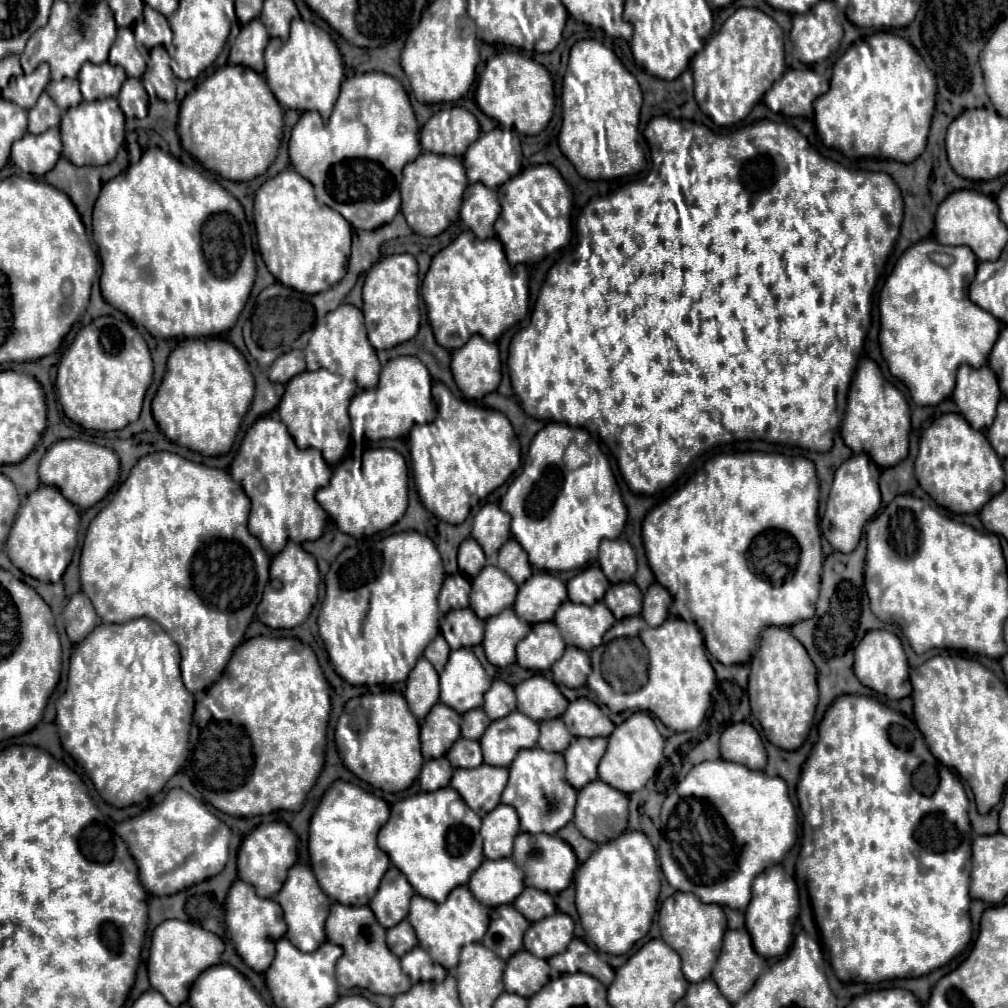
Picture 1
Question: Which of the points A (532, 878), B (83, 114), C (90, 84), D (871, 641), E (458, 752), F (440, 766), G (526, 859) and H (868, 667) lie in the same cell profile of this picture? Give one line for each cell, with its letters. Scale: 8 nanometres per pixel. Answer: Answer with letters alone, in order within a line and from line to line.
A G
B
C
D H
E
F

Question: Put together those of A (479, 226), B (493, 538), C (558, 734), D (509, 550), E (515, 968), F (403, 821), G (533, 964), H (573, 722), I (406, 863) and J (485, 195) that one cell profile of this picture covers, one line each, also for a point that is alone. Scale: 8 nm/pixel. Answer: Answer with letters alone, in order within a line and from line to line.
A J
B
C
D
E G
F I
H

